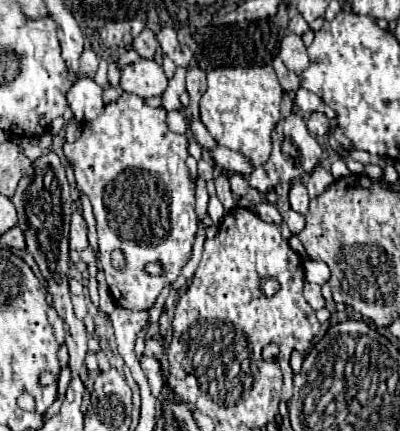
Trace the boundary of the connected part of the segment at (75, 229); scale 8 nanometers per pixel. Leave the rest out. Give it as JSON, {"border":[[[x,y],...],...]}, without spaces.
{"border":[[[79,209],[73,211],[73,217],[71,217],[71,243],[69,247],[73,251],[83,251],[87,247],[87,225],[85,225],[85,219],[81,217]]]}

